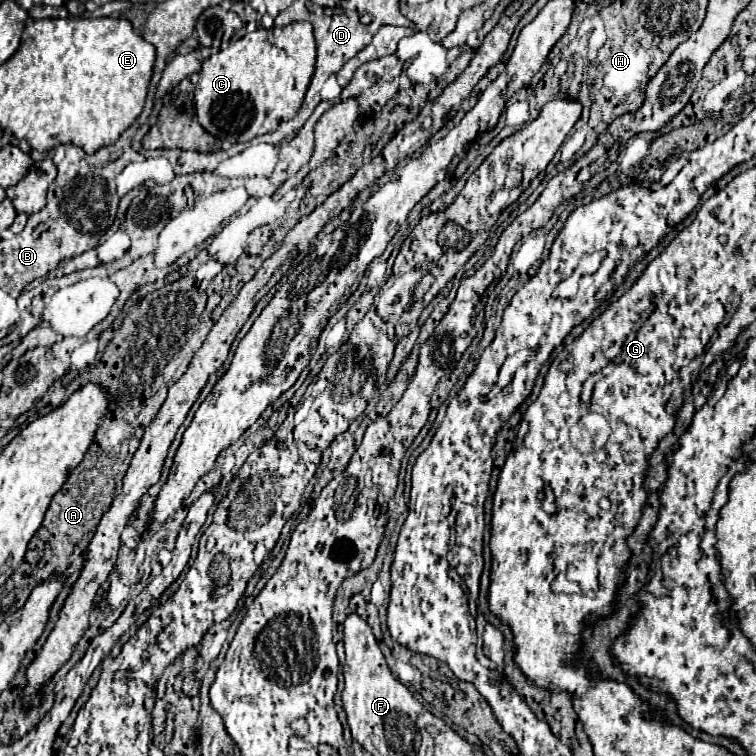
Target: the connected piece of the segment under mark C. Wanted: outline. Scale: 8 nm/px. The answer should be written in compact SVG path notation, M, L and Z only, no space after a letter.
M291 22L291 24L283 26L283 28L275 28L275 26L273 26L273 28L269 28L269 30L259 28L259 30L251 32L251 34L245 34L241 40L233 42L233 44L231 44L229 48L225 48L225 50L219 50L217 54L211 54L211 56L203 62L203 68L201 68L201 72L199 72L199 82L195 84L195 110L197 110L197 120L199 120L199 124L201 124L211 136L215 136L215 138L219 138L219 140L227 140L227 142L249 142L249 140L253 140L253 138L257 138L257 136L263 136L263 134L275 130L275 128L279 126L279 122L291 120L291 118L297 114L297 110L299 110L299 106L301 106L301 102L303 102L303 96L305 96L305 92L307 92L309 80L311 80L311 76L313 76L313 70L315 70L315 38L313 38L313 26L311 26L309 22Z

